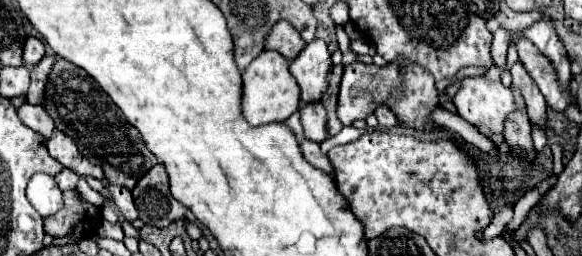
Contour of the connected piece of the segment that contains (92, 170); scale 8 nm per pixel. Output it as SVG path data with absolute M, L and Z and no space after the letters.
M55 132L49 142L47 142L47 148L49 148L49 154L59 160L65 168L81 174L81 176L93 176L93 178L105 178L103 174L103 168L99 164L93 164L89 162L81 152L79 148L75 146L75 142L63 134L63 132Z

